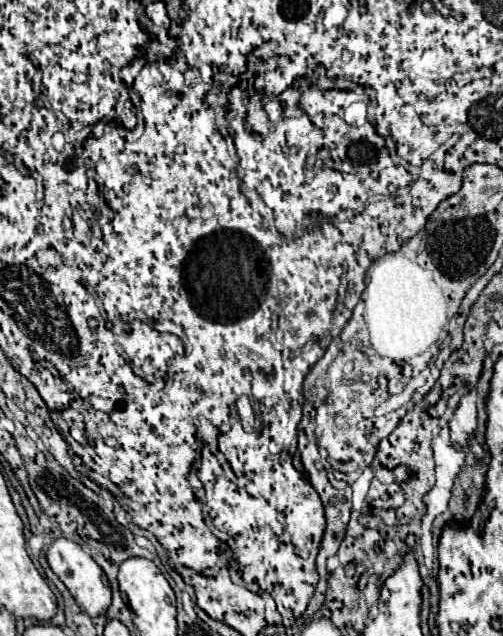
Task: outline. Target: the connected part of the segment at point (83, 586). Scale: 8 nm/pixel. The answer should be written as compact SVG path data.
M56 538L46 552L46 560L48 560L52 572L64 582L64 586L70 590L70 594L74 596L78 606L88 616L98 616L100 612L106 612L110 598L112 598L110 582L104 576L102 568L92 560L92 556L82 550L82 546L78 546L74 540L68 540L68 538Z

